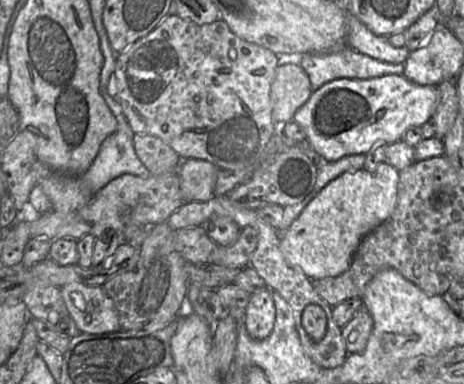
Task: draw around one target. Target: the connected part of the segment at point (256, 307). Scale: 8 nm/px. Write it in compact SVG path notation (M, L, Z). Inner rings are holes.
M262 287L250 296L242 322L253 339L261 341L269 336L275 322L275 305L269 287Z

